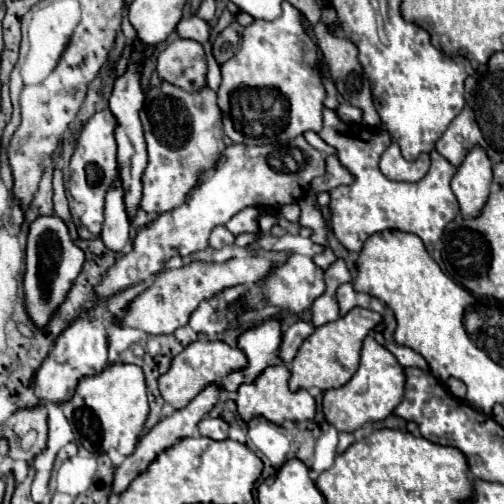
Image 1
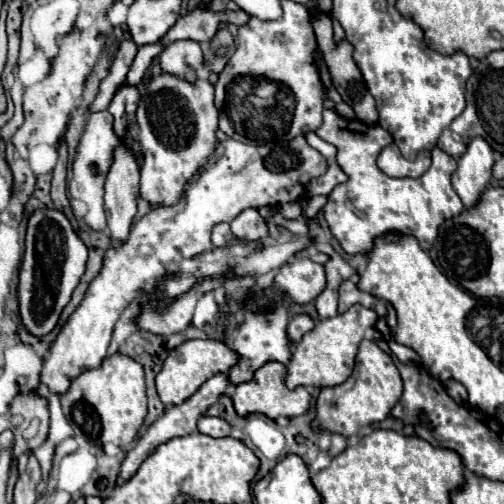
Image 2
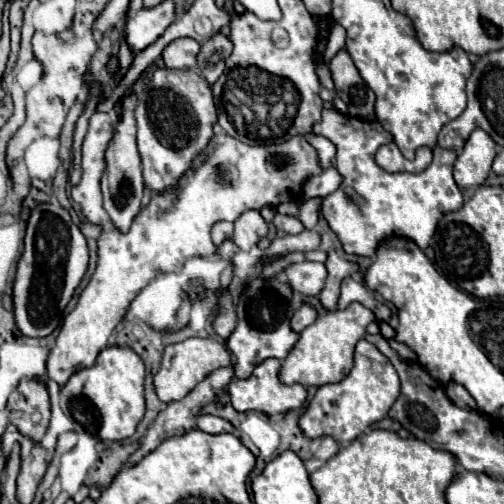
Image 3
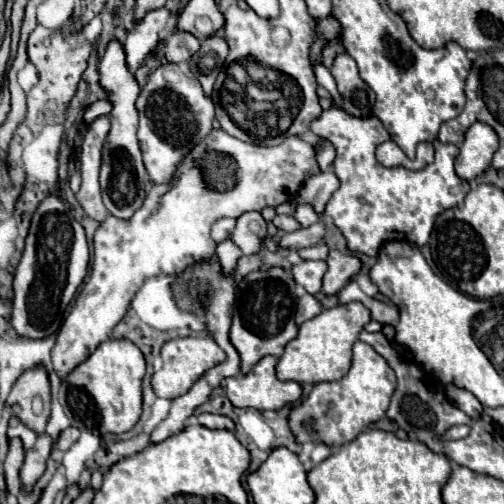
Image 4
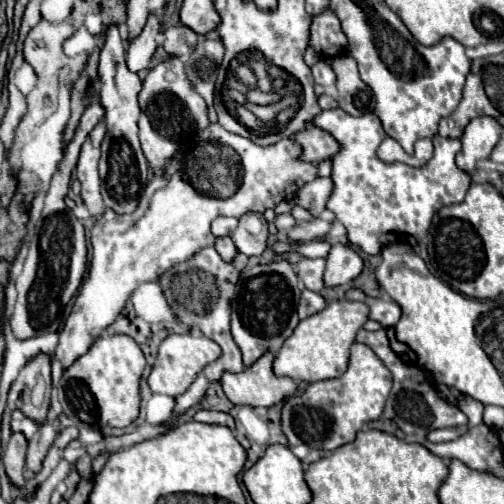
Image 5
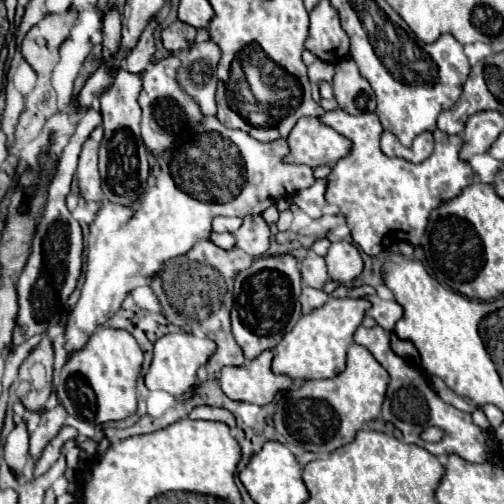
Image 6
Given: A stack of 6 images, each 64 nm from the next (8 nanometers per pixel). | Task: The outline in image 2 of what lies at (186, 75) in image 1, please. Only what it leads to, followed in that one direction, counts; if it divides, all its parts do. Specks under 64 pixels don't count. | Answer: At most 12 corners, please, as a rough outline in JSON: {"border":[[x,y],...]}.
{"border":[[176,40],[160,54],[160,68],[196,82],[204,68],[194,40]]}

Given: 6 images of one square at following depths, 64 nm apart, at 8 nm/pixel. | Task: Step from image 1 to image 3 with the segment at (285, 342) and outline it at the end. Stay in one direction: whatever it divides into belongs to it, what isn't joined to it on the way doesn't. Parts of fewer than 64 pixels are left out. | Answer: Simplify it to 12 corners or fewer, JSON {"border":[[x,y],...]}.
{"border":[[302,304],[290,320],[290,328],[300,334],[316,320],[316,310]]}

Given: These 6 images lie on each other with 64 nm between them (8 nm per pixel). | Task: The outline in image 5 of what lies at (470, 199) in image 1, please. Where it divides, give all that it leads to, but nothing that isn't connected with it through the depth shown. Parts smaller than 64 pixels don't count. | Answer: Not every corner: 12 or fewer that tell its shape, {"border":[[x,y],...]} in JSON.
{"border":[[488,116],[472,120],[460,138],[456,166],[472,174],[490,156],[502,128]]}

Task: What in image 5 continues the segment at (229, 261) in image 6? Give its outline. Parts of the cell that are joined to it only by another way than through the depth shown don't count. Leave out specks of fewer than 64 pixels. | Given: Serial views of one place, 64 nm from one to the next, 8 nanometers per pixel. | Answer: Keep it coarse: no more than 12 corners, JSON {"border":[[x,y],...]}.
{"border":[[214,248],[160,276],[174,314],[222,348],[176,398],[172,418],[224,372],[244,370],[228,330],[230,298],[248,258]]}

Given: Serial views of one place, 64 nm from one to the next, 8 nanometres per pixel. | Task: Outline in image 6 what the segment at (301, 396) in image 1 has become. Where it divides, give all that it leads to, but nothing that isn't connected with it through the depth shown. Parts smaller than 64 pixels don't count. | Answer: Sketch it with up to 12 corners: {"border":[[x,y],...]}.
{"border":[[262,352],[244,368],[222,368],[230,400],[264,406],[292,378],[272,374],[274,354]]}

